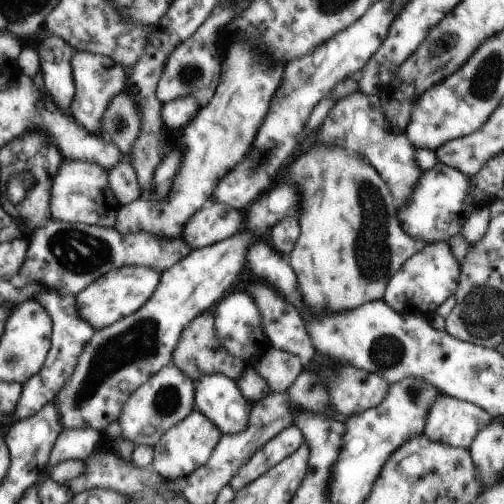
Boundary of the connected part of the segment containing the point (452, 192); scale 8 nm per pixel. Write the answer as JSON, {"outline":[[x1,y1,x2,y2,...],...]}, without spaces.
{"outline":[[439,160,429,171,420,175,418,185,413,190,414,193,410,193,407,201,397,209,397,217,404,232,426,243,448,241,451,236,461,232,464,224,478,206,475,194,471,192,472,183,474,183,472,177,466,176,458,169,452,168]]}

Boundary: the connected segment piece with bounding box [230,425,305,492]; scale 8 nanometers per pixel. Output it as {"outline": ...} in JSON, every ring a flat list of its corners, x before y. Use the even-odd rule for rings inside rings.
{"outline":[[292,425,269,440,260,450,257,450,250,462,240,467,238,474,232,478,230,486,235,492,242,490,244,485,255,481,259,476,267,473,273,466,288,458,305,442,303,432]]}

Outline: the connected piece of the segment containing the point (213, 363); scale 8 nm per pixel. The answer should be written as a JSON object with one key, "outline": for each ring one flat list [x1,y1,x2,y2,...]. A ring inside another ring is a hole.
{"outline":[[212,311,198,315,194,320,191,320,190,326,182,332,180,342,176,347,176,358,171,360,195,384,204,375,223,374,236,380,247,368,247,362,233,357,222,346,221,342,218,342,219,338,216,338,214,330,216,330,215,317]]}

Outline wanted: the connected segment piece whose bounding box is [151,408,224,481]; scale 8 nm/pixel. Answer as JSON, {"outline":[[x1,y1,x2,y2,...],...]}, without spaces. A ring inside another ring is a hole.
{"outline":[[194,408,182,422,166,431,160,437,158,444,153,446,152,470,172,481,185,479,186,476,191,475,197,468,203,467,208,462,223,435,222,430,212,420]]}

